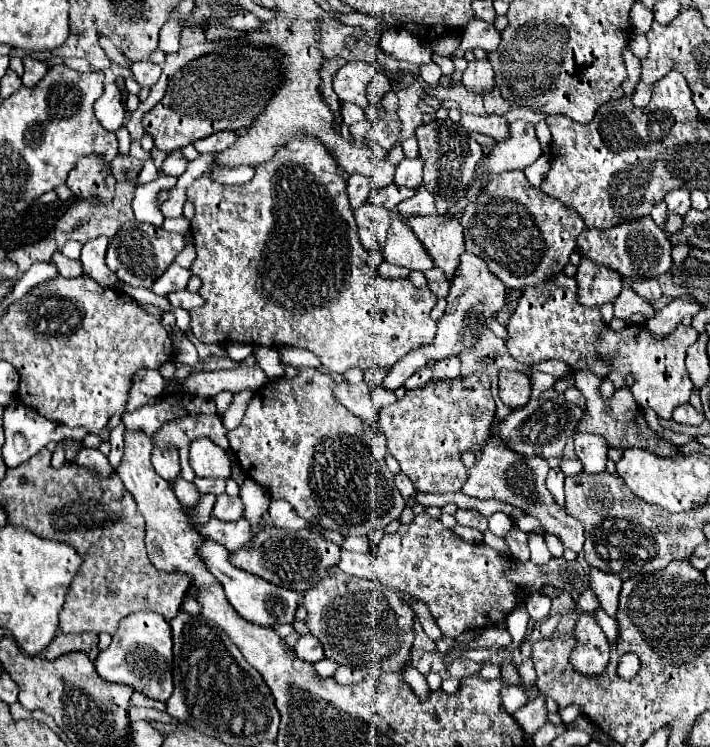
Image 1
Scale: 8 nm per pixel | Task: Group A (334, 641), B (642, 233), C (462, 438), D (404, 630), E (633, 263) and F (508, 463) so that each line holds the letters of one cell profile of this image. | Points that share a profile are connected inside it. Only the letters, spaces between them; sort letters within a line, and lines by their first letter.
A D
B E
C
F

